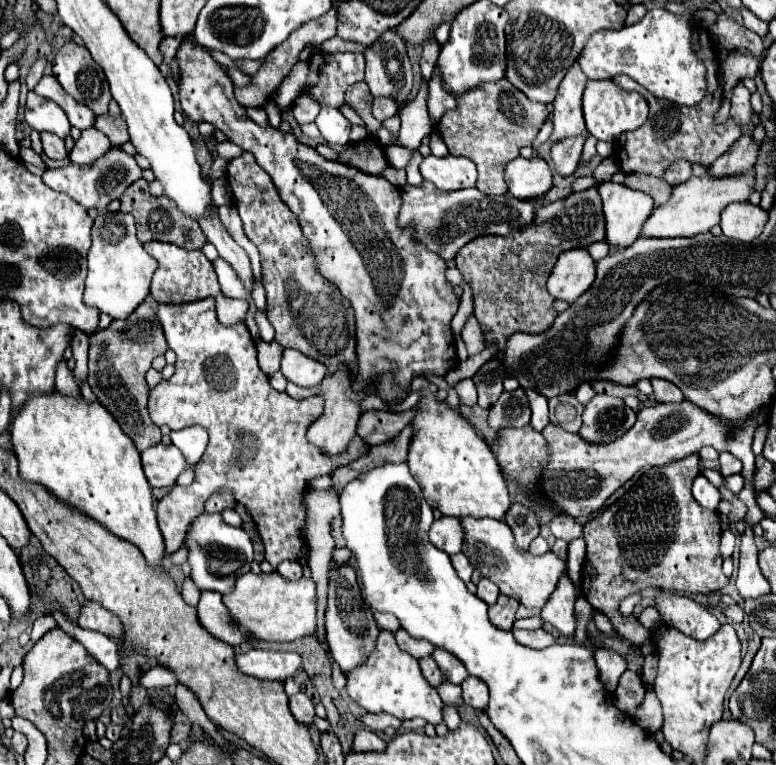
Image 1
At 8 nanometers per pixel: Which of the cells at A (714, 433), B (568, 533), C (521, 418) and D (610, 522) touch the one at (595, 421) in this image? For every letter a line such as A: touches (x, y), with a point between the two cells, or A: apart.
A: touches (608, 441)
B: apart
C: apart
D: apart

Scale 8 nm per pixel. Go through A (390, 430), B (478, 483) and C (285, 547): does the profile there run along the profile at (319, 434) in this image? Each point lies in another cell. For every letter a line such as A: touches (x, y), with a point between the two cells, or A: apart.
A: touches (357, 425)
B: apart
C: touches (317, 446)

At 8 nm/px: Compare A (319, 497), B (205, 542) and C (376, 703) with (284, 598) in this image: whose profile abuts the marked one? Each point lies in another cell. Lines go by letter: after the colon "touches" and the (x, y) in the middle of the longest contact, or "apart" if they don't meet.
A: touches (316, 603)
B: touches (235, 582)
C: apart

